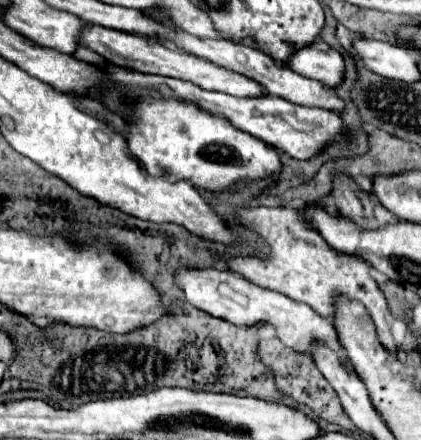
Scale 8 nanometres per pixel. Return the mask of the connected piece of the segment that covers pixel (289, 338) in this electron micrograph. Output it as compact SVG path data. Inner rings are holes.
M180 266L174 272L174 282L176 282L176 286L182 288L182 292L186 292L186 300L192 306L196 306L198 310L204 310L216 318L228 320L228 322L238 324L238 326L252 326L256 322L272 322L276 326L278 338L284 344L288 344L288 348L294 348L296 352L310 352L308 344L312 338L316 338L316 340L322 340L328 346L332 346L338 352L338 356L344 362L348 362L346 352L338 344L338 336L336 336L332 322L328 318L316 314L308 304L296 302L282 292L256 286L236 272L218 270L218 268Z

